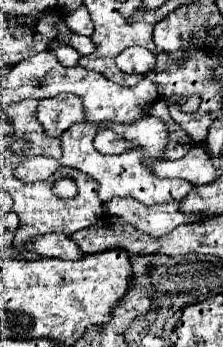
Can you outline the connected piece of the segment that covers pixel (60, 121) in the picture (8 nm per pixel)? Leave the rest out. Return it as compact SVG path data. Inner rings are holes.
M59 94L55 98L41 100L37 108L37 118L50 137L60 138L75 122L85 120L83 102L75 94Z

